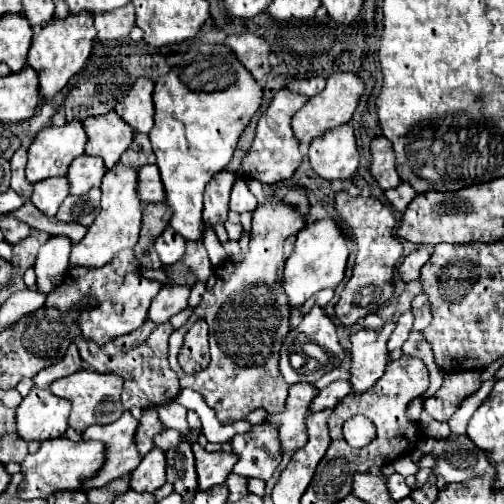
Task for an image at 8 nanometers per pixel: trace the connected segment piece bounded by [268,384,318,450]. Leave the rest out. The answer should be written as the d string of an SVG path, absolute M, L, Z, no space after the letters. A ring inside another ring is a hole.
M314 384L290 386L290 394L286 400L284 412L268 418L268 422L272 422L280 430L282 450L300 450L306 444L308 432L304 426L304 418L308 414L308 406L316 394L318 394L318 390Z

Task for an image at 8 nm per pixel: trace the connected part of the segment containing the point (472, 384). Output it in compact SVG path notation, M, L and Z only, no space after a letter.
M466 370L460 374L444 374L444 384L440 390L426 400L424 410L438 422L448 422L460 404L478 392L482 380L480 370Z

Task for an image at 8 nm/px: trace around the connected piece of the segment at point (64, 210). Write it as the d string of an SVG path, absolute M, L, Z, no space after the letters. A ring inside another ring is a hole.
M92 188L84 196L68 196L60 206L56 218L62 222L78 222L82 226L90 226L100 212L100 188Z

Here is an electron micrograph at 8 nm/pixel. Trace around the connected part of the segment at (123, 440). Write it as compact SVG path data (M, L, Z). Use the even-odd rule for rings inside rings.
M124 412L120 420L108 426L90 426L84 430L84 436L90 436L90 440L100 440L106 444L106 462L96 478L86 482L86 490L102 488L112 480L126 476L142 462L142 456L138 454L134 442L136 426L138 420L130 412Z

